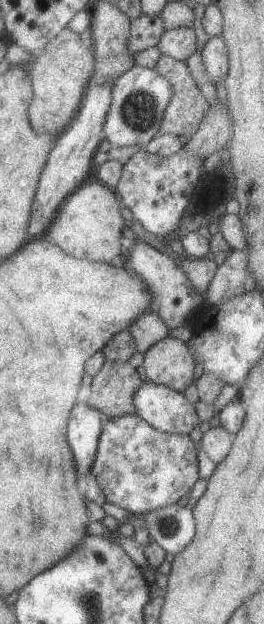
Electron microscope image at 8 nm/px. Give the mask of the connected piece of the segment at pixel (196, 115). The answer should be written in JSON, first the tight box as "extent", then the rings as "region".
{"extent":[156,54,209,138],"region":[[[162,54],[156,69],[165,75],[175,87],[173,103],[167,111],[165,125],[160,135],[171,133],[181,138],[198,133],[199,123],[206,117],[209,101],[197,89],[187,65],[183,61]]]}

